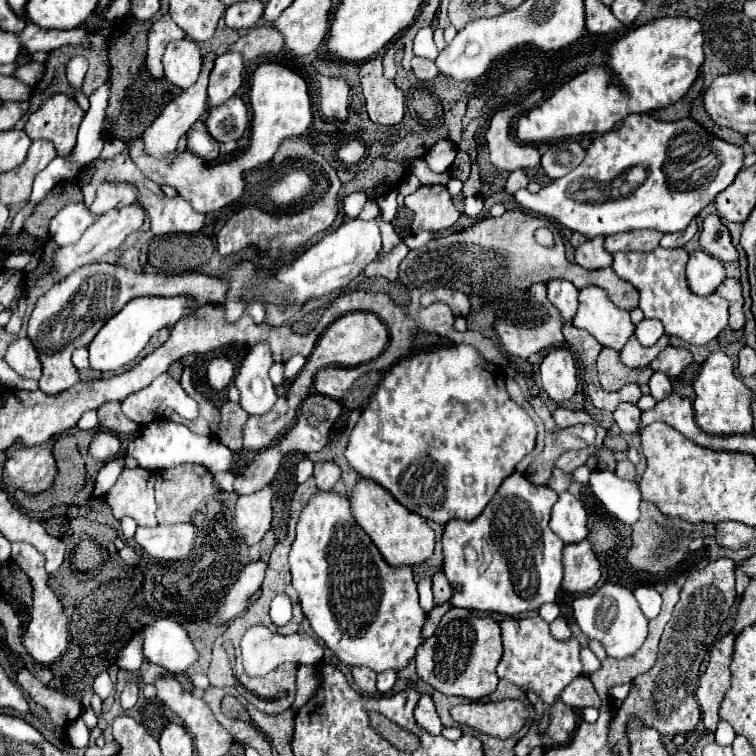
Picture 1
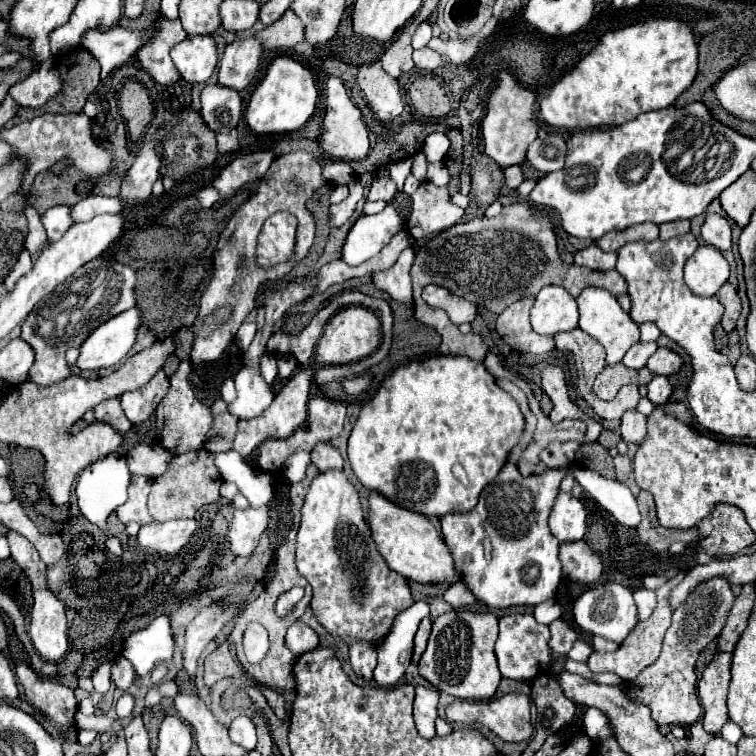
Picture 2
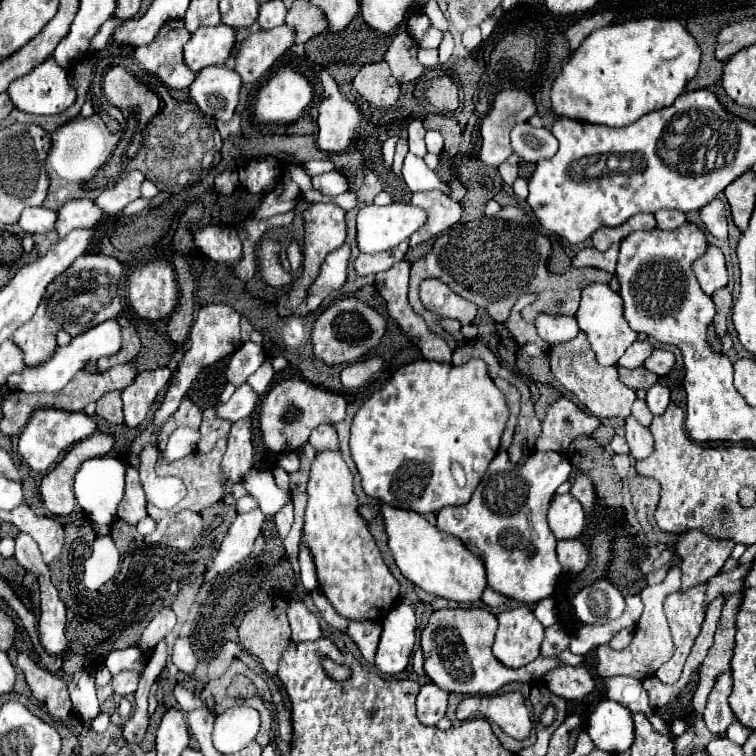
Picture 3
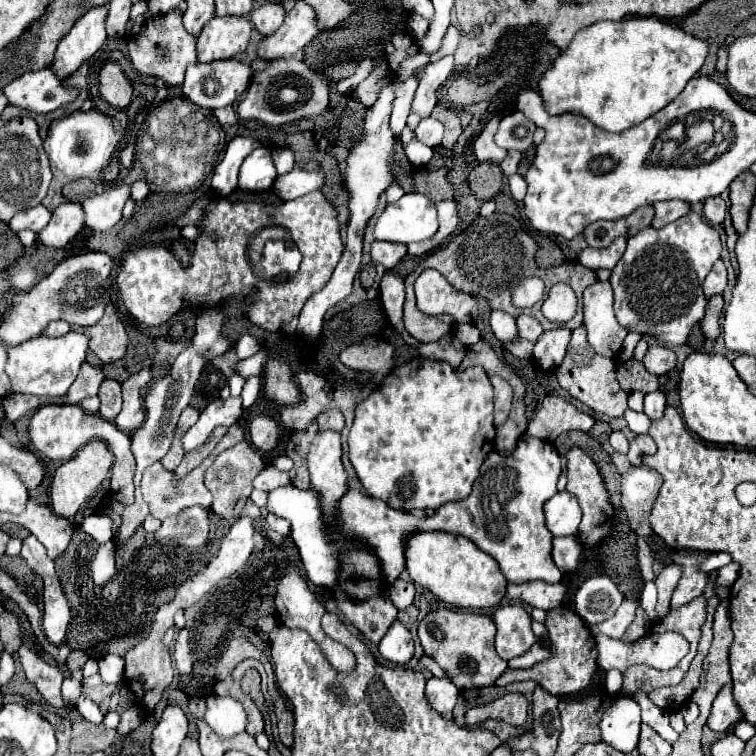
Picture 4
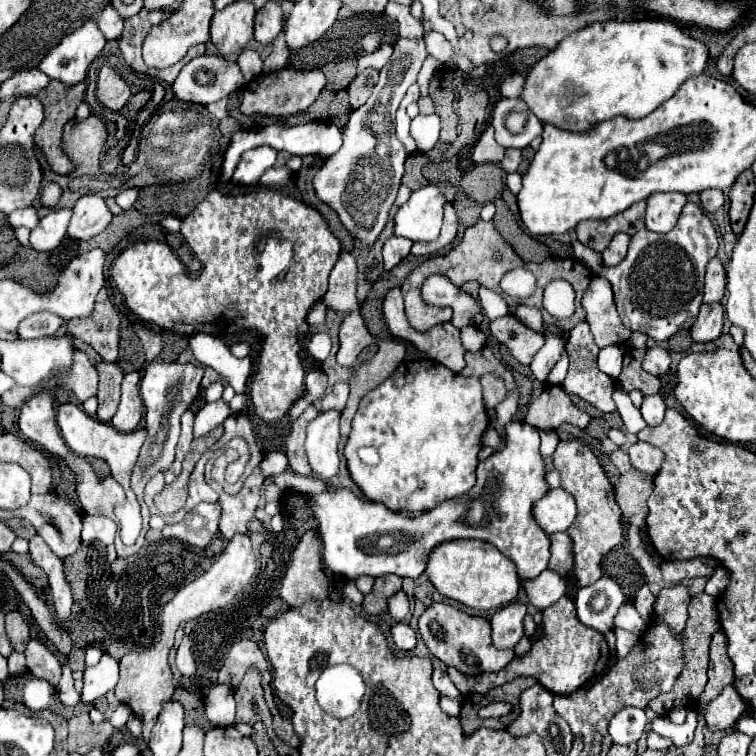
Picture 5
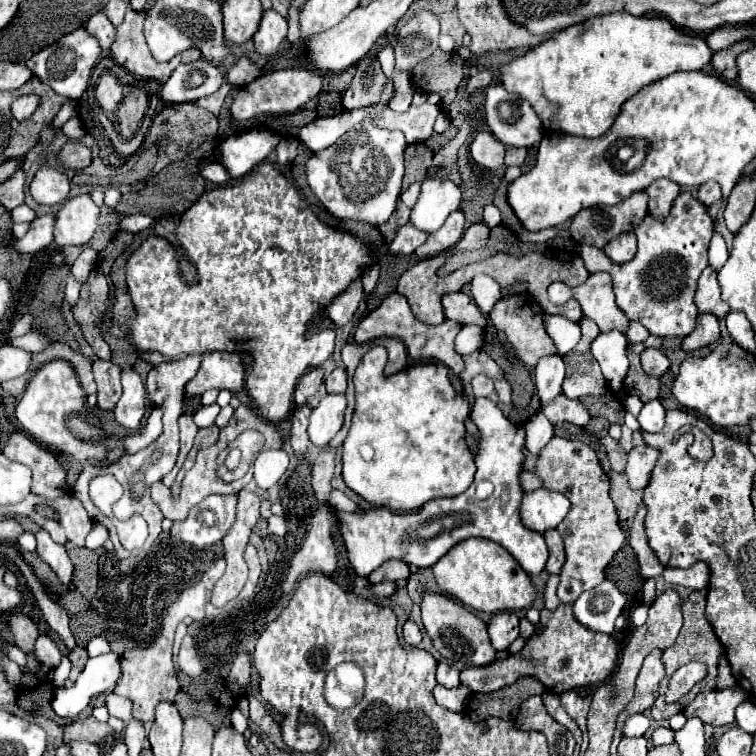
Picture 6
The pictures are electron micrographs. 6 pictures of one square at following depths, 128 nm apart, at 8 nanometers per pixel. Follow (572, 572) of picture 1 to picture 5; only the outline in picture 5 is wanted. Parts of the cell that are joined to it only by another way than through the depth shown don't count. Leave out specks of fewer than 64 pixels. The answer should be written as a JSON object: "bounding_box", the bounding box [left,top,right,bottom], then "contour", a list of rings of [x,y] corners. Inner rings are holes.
{"bounding_box":[548,532,574,576],"contour":[[[556,532],[550,536],[550,564],[548,568],[558,572],[560,576],[568,576],[568,572],[572,570],[574,564],[574,556],[572,556],[572,542],[568,538],[566,532]]]}

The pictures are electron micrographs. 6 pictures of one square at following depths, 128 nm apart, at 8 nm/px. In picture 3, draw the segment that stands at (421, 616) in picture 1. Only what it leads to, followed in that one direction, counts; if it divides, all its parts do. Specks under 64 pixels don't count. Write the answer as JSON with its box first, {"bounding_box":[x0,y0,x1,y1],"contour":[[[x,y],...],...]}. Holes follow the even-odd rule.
{"bounding_box":[304,450,400,620],"contour":[[[322,450],[314,456],[310,466],[310,482],[308,482],[308,506],[304,514],[304,536],[306,544],[314,556],[316,572],[320,580],[320,588],[332,606],[346,618],[352,620],[382,620],[384,614],[394,606],[400,594],[400,584],[390,574],[384,564],[380,550],[368,532],[368,524],[358,516],[358,498],[352,490],[352,472],[340,456],[340,450]]]}

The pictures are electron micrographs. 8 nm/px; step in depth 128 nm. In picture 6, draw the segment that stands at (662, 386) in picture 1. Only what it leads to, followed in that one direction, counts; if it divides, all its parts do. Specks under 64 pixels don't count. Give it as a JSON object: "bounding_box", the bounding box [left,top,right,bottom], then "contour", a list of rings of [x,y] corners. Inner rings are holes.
{"bounding_box":[638,400,666,432],"contour":[[[658,400],[646,402],[638,414],[640,428],[644,432],[660,432],[664,428],[664,414],[666,414],[666,410]]]}

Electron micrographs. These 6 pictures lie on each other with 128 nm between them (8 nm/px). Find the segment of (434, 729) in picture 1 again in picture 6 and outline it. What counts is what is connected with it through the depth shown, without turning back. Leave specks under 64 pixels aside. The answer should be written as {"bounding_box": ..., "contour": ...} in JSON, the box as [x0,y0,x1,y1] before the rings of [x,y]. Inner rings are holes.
{"bounding_box":[436,662,460,688],"contour":[[[440,662],[436,670],[436,680],[446,688],[456,688],[460,686],[460,670],[448,662]]]}

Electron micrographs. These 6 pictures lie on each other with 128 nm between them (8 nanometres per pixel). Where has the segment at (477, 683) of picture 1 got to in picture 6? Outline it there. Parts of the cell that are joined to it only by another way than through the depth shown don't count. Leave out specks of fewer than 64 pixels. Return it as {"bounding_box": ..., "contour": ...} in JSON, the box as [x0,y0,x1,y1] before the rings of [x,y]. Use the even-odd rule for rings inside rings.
{"bounding_box":[422,592,496,666],"contour":[[[426,592],[422,596],[422,624],[426,634],[432,638],[434,648],[450,662],[458,662],[462,666],[484,666],[490,664],[496,656],[496,650],[490,644],[488,632],[486,632],[486,624],[472,614],[468,608],[464,608],[460,602],[442,596],[442,594],[434,594],[434,592]]]}

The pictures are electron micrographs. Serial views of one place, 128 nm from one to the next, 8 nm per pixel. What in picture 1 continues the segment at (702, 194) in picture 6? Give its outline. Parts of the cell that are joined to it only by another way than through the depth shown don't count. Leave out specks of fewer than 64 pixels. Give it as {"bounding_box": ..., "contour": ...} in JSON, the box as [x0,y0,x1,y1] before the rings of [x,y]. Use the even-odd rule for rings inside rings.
{"bounding_box":[700,216,738,262],"contour":[[[706,216],[702,224],[702,234],[700,234],[700,246],[708,254],[716,256],[722,262],[734,262],[738,260],[738,252],[730,242],[730,232],[728,228],[720,222],[718,216]]]}

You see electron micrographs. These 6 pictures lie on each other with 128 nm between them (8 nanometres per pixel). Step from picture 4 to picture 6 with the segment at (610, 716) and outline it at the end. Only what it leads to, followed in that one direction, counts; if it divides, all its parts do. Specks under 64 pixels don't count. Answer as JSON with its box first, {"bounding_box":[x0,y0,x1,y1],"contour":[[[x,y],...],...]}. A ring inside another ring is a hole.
{"bounding_box":[624,714,650,736],"contour":[[[634,714],[626,720],[624,734],[626,736],[644,736],[648,728],[650,728],[650,718],[646,718],[644,714]]]}

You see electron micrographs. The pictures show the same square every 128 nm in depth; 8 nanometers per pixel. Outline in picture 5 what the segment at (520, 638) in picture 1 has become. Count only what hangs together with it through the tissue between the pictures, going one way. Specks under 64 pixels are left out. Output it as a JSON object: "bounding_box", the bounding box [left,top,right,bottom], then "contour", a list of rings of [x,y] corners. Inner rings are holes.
{"bounding_box":[492,604,526,648],"contour":[[[508,604],[500,608],[492,618],[492,644],[496,648],[514,648],[524,636],[522,618],[526,614],[524,604]]]}

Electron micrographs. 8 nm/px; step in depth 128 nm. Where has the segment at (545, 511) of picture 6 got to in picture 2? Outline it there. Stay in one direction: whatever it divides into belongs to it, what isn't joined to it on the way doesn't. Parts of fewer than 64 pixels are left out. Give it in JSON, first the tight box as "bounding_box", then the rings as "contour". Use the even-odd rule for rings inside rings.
{"bounding_box":[550,492,586,542],"contour":[[[560,492],[556,496],[552,514],[550,514],[550,530],[560,542],[580,540],[586,532],[586,510],[584,504],[572,494]]]}

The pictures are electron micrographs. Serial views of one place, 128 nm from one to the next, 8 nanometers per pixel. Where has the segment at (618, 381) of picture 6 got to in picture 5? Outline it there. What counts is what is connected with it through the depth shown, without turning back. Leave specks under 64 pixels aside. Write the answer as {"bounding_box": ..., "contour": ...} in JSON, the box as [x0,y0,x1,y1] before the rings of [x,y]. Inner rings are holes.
{"bounding_box":[598,344,626,380],"contour":[[[612,344],[608,348],[600,348],[598,352],[598,368],[608,374],[612,380],[618,380],[622,372],[622,358],[624,358],[626,346],[624,344]]]}

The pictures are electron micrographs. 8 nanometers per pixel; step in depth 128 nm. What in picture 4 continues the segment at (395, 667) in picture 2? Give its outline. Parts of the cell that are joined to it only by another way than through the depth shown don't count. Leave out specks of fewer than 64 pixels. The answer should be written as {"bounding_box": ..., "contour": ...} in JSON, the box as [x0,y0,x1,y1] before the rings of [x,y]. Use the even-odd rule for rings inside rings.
{"bounding_box":[380,622,414,664],"contour":[[[394,622],[386,636],[382,638],[380,642],[380,654],[390,660],[392,664],[406,664],[412,656],[414,656],[414,642],[412,642],[412,636],[408,632],[408,628],[402,624],[402,622]]]}

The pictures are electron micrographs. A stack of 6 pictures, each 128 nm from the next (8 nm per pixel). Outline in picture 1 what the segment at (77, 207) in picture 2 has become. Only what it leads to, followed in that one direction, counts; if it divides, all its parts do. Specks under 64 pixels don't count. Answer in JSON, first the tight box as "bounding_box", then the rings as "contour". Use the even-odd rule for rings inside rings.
{"bounding_box":[90,184,136,214],"contour":[[[102,184],[96,192],[94,202],[90,204],[92,214],[104,214],[112,208],[128,206],[136,200],[136,194],[132,190],[132,184]]]}

